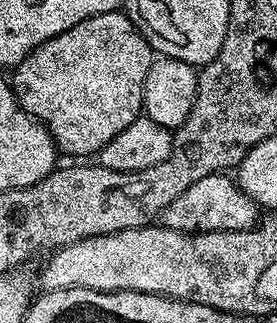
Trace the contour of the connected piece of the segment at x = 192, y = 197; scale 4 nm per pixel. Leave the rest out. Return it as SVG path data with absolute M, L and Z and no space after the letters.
M220 173L201 177L181 197L169 201L169 205L164 209L161 216L162 226L170 231L186 231L188 233L198 233L201 231L248 231L250 227L256 226L261 219L261 208L258 203L245 194L240 189L238 182L234 178L230 179L230 174Z

